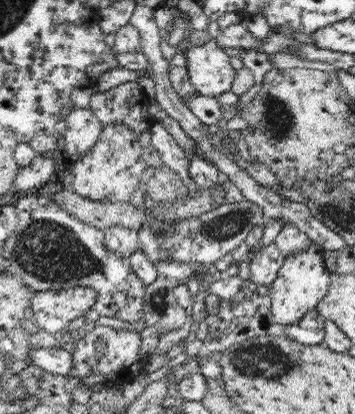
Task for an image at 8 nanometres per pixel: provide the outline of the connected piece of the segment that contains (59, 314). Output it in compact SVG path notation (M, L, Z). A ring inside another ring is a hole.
M92 287L36 292L29 301L33 318L40 329L60 333L63 337L83 325L83 316L97 303Z

